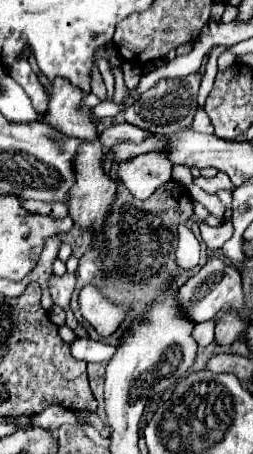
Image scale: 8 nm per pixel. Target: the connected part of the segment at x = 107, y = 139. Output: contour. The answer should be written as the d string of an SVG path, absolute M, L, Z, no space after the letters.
M128 122L116 124L116 126L112 126L112 128L108 128L108 130L104 130L100 134L102 146L106 150L116 146L116 144L142 144L142 140L146 140L150 136L152 136L150 132L146 132L146 130L142 130L142 128L134 126L134 124L128 124Z

